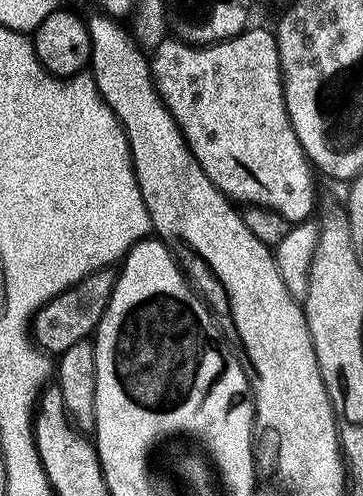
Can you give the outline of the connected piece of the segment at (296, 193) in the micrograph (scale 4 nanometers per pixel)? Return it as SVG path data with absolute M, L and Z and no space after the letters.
M252 26L228 40L203 46L187 44L179 38L165 38L151 49L150 63L158 94L180 127L198 166L206 170L206 178L214 182L222 195L240 206L269 208L290 222L304 222L311 217L308 215L316 204L312 186L314 169L298 142L298 134L292 129L286 110L278 46L269 29L267 32Z

